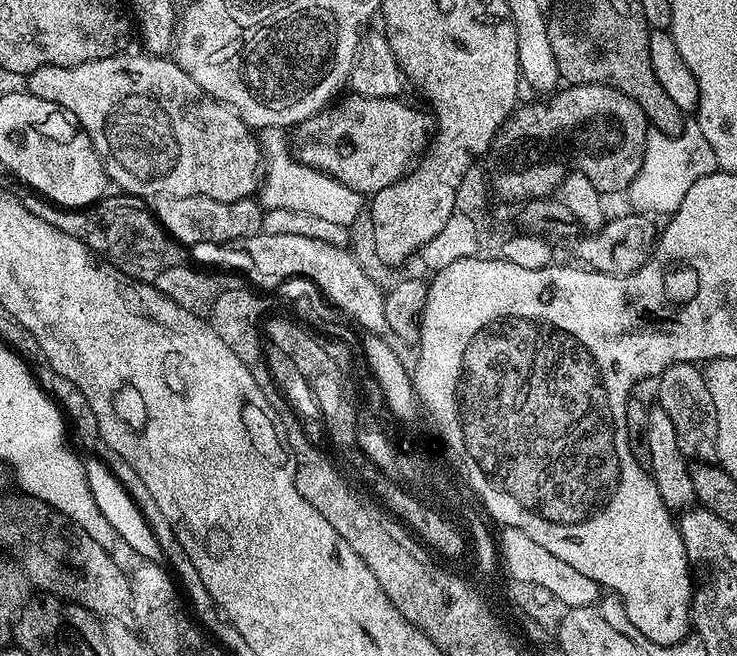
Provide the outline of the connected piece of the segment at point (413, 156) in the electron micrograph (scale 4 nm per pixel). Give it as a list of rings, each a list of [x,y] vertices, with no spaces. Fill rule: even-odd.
[[[348,94],[348,97],[337,99],[335,102],[323,108],[318,114],[314,114],[310,118],[306,118],[303,122],[296,125],[290,136],[290,148],[297,160],[301,160],[306,166],[317,168],[319,172],[325,172],[327,176],[334,177],[338,182],[342,182],[346,186],[350,186],[350,190],[371,194],[382,190],[386,186],[390,186],[394,182],[398,182],[404,177],[405,172],[413,167],[414,161],[427,149],[435,131],[436,121],[427,111],[419,112],[416,108],[411,108],[408,104],[403,104],[400,98],[393,97],[366,97],[355,94]]]

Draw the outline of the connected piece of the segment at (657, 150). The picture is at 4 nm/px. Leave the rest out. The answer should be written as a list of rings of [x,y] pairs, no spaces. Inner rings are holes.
[[[695,122],[689,123],[679,136],[667,136],[661,132],[649,131],[644,147],[642,166],[634,178],[634,182],[626,190],[626,197],[640,214],[657,212],[661,218],[676,212],[682,206],[682,198],[686,198],[686,190],[698,182],[700,176],[717,171],[714,150],[710,150],[710,142],[706,142],[706,134]]]

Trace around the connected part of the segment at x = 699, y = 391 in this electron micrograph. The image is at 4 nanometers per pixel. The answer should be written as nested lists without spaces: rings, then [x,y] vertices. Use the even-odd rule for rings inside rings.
[[[672,364],[655,381],[658,406],[670,414],[670,422],[674,422],[674,431],[678,434],[678,446],[689,461],[702,464],[713,463],[718,446],[718,418],[714,410],[714,398],[710,398],[710,390],[704,381],[704,373],[695,364]]]

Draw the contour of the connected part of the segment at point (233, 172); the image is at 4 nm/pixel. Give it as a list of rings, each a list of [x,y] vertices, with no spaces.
[[[132,51],[73,68],[42,66],[28,73],[26,91],[74,114],[104,163],[105,177],[132,196],[205,196],[218,202],[249,199],[262,180],[257,133],[228,105],[204,92],[186,70],[178,67],[175,59]]]

